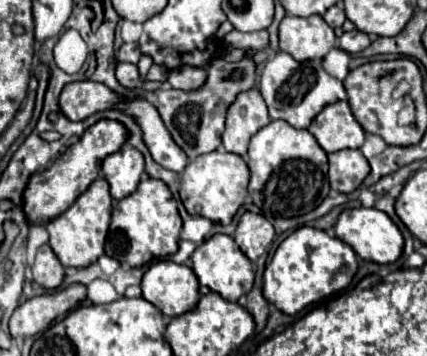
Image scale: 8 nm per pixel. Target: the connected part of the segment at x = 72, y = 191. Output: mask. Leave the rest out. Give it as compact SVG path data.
M100 119L98 123L94 123L92 127L88 127L88 129L84 131L84 135L80 137L80 141L74 143L74 145L70 145L70 147L52 163L50 169L46 169L46 171L42 171L40 175L34 175L34 177L30 179L28 191L24 191L24 211L26 211L28 219L30 219L30 223L48 223L48 221L54 219L56 215L64 213L64 211L90 187L90 183L98 177L100 167L102 167L102 161L104 161L110 153L116 153L126 141L128 141L128 129L126 129L122 123L118 123L118 121Z

